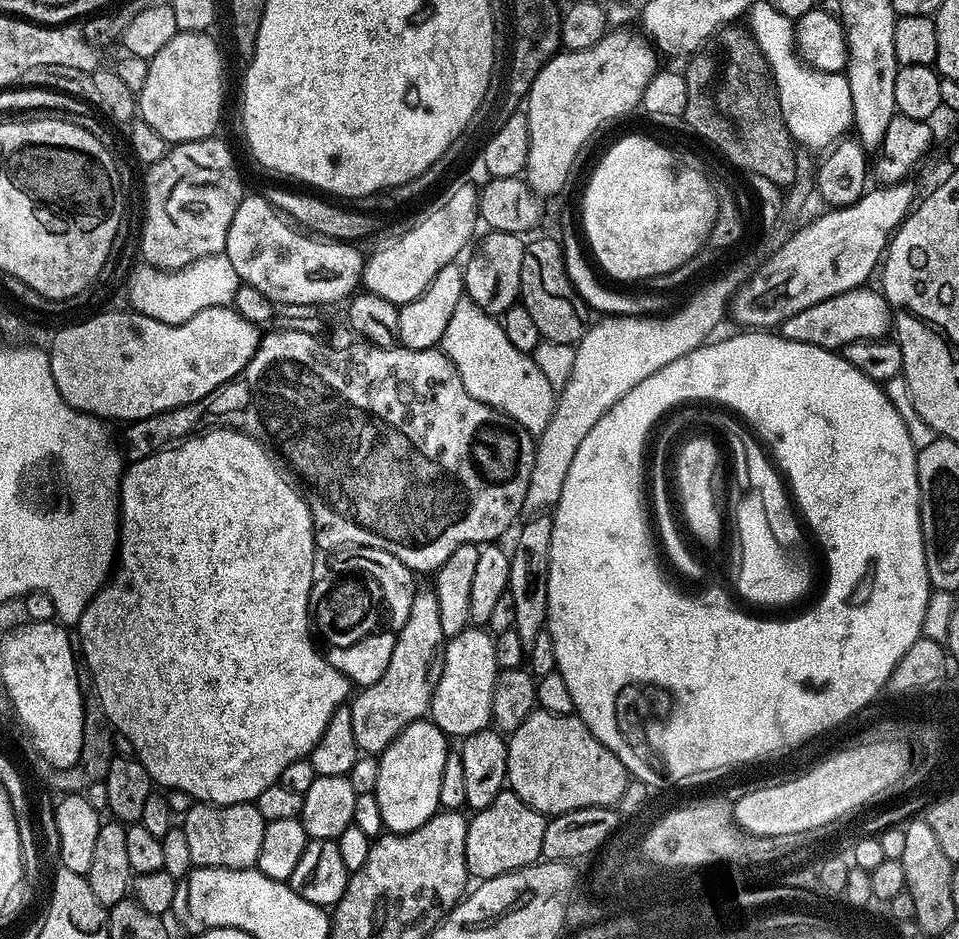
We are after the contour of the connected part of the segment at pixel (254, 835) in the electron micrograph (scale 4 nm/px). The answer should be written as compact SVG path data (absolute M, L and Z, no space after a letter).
M193 803L189 812L183 813L182 827L190 846L193 865L201 868L251 868L262 850L265 821L258 814L255 803L205 804Z

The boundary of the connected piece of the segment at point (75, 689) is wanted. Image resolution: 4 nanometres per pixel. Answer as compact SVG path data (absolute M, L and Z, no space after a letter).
M59 622L28 623L6 638L3 656L16 708L20 708L20 716L24 716L24 720L28 720L28 728L32 728L31 747L40 751L45 765L58 769L79 765L86 709L79 686L72 684L76 678L78 656L74 651L73 637L71 640L68 632L69 629Z

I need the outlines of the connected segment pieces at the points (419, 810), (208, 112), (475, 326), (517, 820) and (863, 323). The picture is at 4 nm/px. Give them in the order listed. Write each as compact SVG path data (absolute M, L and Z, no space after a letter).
M425 718L406 726L391 746L379 753L378 786L374 795L389 833L409 832L436 815L440 802L438 790L442 787L442 766L450 761L448 744L449 737L431 719Z
M177 31L174 38L170 38L170 42L166 42L166 46L162 46L162 50L158 50L158 54L154 54L148 61L148 73L146 74L146 86L142 86L142 90L138 94L138 116L141 121L149 124L166 142L172 144L185 144L187 140L206 140L213 135L212 132L220 124L220 107L224 104L224 68L220 65L220 48L211 40L208 32L181 32Z
M462 302L446 326L442 351L456 367L468 395L503 412L513 424L529 434L546 430L556 408L557 389L546 382L542 370L538 370L535 359L529 353L517 350L510 343L497 317L488 315L477 304Z
M501 790L490 806L479 809L476 817L468 820L466 830L466 866L469 877L477 881L489 880L507 872L517 872L537 863L542 857L542 834L547 821L543 812L534 810L522 802L510 790Z
M872 286L846 290L844 294L834 294L826 302L818 302L786 318L778 326L779 335L794 342L806 342L810 346L842 350L856 340L878 340L889 335L893 327L892 308L884 293Z

